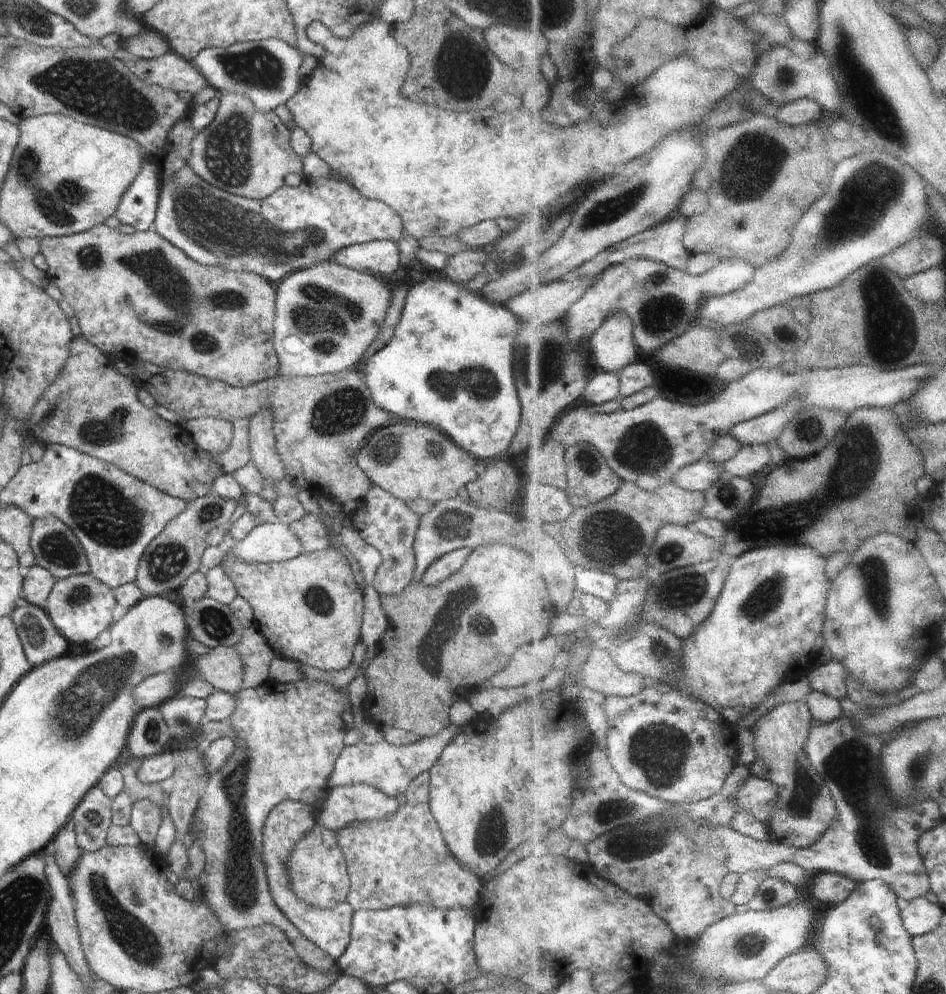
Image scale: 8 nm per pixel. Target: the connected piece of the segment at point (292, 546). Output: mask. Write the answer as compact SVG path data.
M280 521L254 526L252 530L248 532L248 536L242 538L240 541L236 541L236 544L232 546L230 552L228 552L228 556L234 556L236 560L246 562L246 564L280 563L302 554L300 538L288 528L286 523Z

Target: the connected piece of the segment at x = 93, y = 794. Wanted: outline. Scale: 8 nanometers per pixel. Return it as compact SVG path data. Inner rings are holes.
M95 786L84 796L84 799L72 812L70 819L76 827L74 829L75 836L81 851L92 853L107 846L106 836L108 835L108 830L113 826L111 824L111 806L112 800L99 787Z

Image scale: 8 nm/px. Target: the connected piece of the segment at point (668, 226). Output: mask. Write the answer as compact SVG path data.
M678 218L678 220L668 220L664 224L660 224L658 228L652 228L652 230L646 230L644 234L638 234L630 240L626 240L624 244L618 244L616 247L611 250L606 250L602 252L592 262L584 264L584 268L580 268L580 276L582 278L594 278L606 270L610 270L612 266L618 266L618 264L623 264L624 260L628 262L630 258L632 260L654 260L654 262L662 262L664 264L672 264L674 268L682 268L686 270L688 264L690 264L690 252L686 250L684 246L684 236L686 235L686 218Z

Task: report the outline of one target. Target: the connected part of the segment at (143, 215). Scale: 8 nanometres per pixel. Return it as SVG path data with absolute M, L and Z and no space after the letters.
M150 160L142 162L140 174L124 192L114 217L122 224L130 225L136 231L149 231L153 227L159 204L161 183L159 169Z

